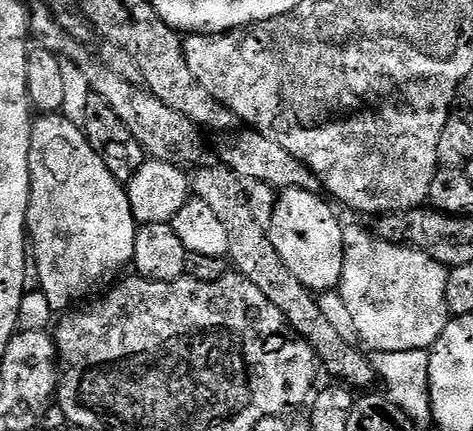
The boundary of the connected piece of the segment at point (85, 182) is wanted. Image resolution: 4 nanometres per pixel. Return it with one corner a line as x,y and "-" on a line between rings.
41,114
35,118
33,122
38,126
36,135
31,135
31,143
34,149
28,151
28,170
30,171
30,199
27,205
27,234
29,242
34,245
34,267
36,269
36,277
38,279
38,289
45,295
49,306
54,313
62,313
73,308
74,303
84,300
86,297
91,298
100,287
107,286
106,281
111,282
116,273
120,272
125,266
128,267
132,262
134,253
135,237
138,230
137,224
131,215
129,207
129,199
127,190
123,184
110,173
109,169
104,165
98,154
93,151
89,145
83,130
75,123
65,118
63,114

